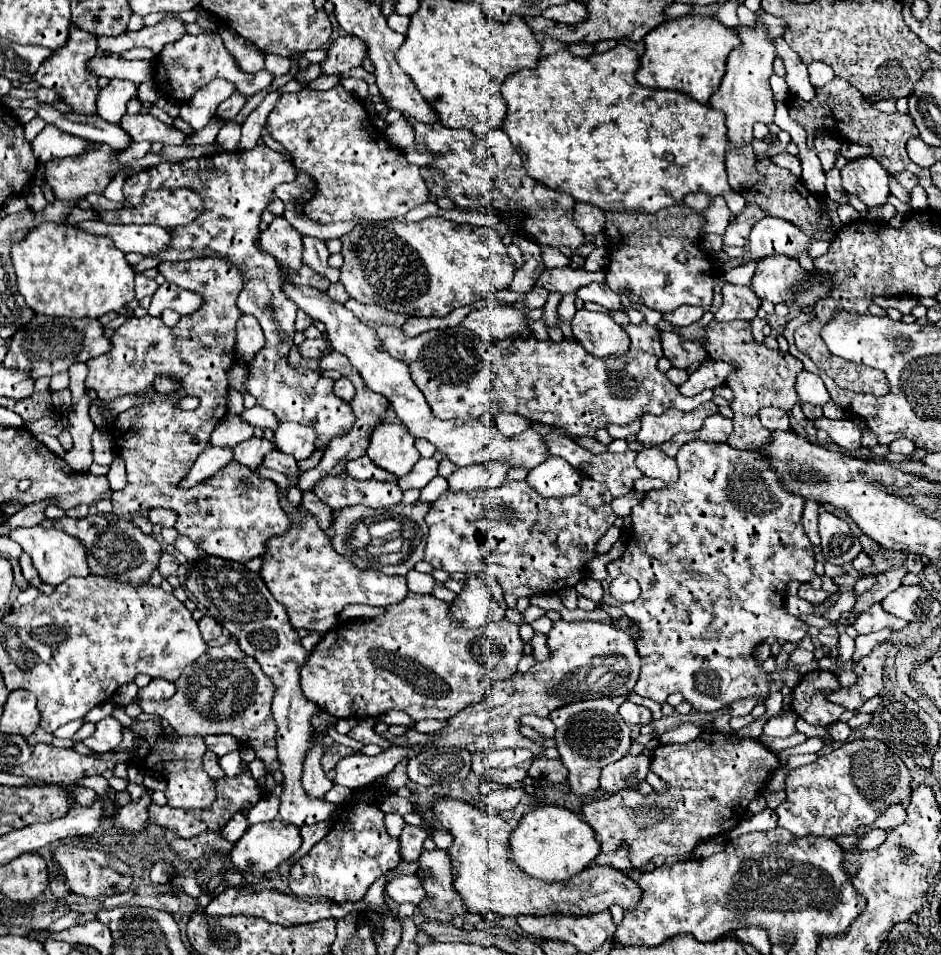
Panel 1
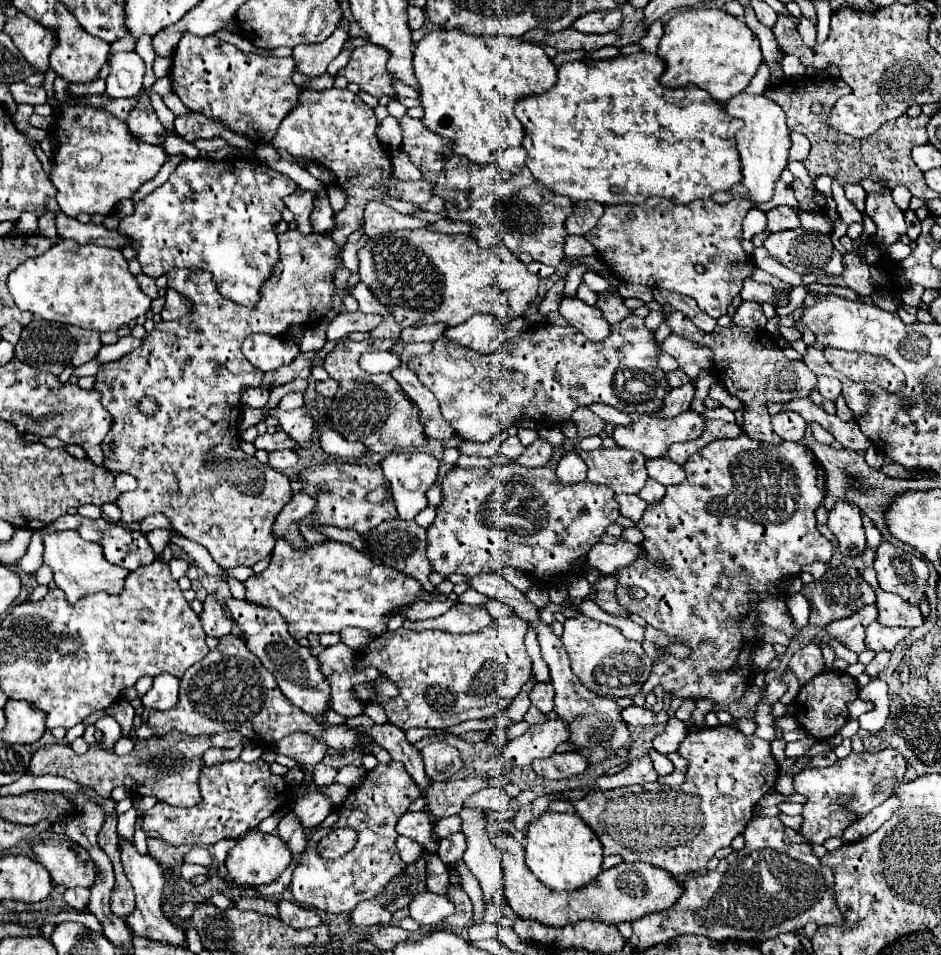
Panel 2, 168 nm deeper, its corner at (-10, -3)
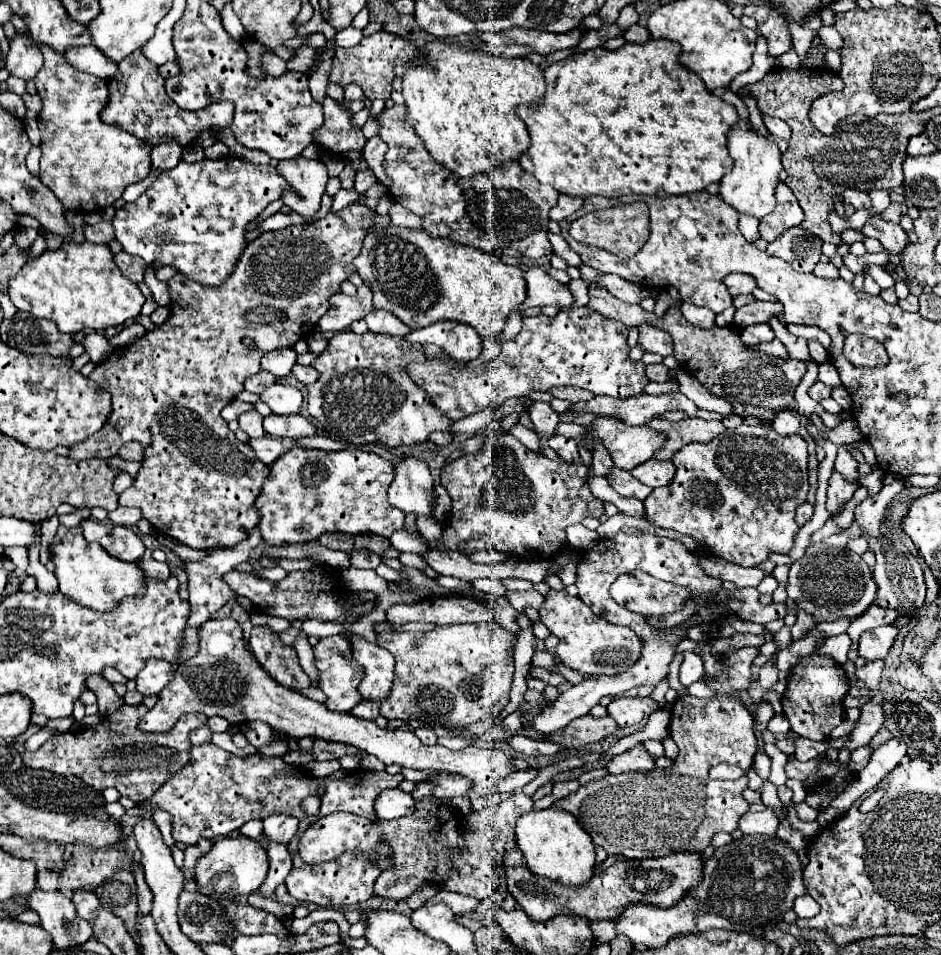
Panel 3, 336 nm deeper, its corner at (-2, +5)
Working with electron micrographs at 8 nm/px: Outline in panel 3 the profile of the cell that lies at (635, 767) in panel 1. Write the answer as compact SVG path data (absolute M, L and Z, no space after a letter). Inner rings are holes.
M636 744L634 748L626 750L624 754L618 754L614 756L610 762L608 762L608 772L612 774L622 774L622 772L632 772L632 770L638 770L638 772L644 772L644 770L652 770L656 766L654 762L654 756L650 756L646 752L646 748L642 744Z

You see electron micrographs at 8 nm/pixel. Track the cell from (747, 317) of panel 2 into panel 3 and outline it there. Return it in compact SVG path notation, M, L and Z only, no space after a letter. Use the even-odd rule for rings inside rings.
M756 300L756 302L746 304L746 306L736 310L734 324L738 328L746 328L746 326L752 326L752 324L770 322L770 318L778 316L780 312L782 312L782 304L780 302L762 302L762 300Z

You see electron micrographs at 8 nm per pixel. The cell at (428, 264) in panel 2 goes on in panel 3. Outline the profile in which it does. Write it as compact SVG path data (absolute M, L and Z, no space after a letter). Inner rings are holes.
M388 226L384 230L368 234L360 256L354 260L362 282L372 290L376 308L392 312L410 328L426 328L440 320L452 320L472 326L482 338L502 332L506 318L512 310L518 310L526 300L526 282L518 266L506 266L492 254L450 242L446 238L430 238L426 230L410 230L400 226Z

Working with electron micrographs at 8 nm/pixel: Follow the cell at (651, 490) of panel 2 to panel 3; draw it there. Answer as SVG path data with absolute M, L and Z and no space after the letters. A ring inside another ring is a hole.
M612 468L608 474L606 474L606 480L610 482L610 486L624 498L638 498L638 500L646 500L646 496L650 496L652 488L638 482L630 472L626 470L618 470L618 468Z

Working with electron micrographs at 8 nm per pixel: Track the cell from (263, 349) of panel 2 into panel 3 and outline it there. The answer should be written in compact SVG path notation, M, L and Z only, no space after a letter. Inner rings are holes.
M276 350L262 356L262 370L274 374L276 378L282 378L290 374L294 362L296 362L294 350Z

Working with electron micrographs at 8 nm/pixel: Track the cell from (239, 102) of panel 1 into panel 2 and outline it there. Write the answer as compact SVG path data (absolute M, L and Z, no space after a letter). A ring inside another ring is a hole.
M192 110L188 114L176 116L174 128L188 142L192 142L194 138L214 138L214 136L220 136L220 138L228 140L232 146L238 146L238 148L252 150L256 146L250 138L232 132L222 120L212 120L212 118L204 116L204 114L192 112Z

